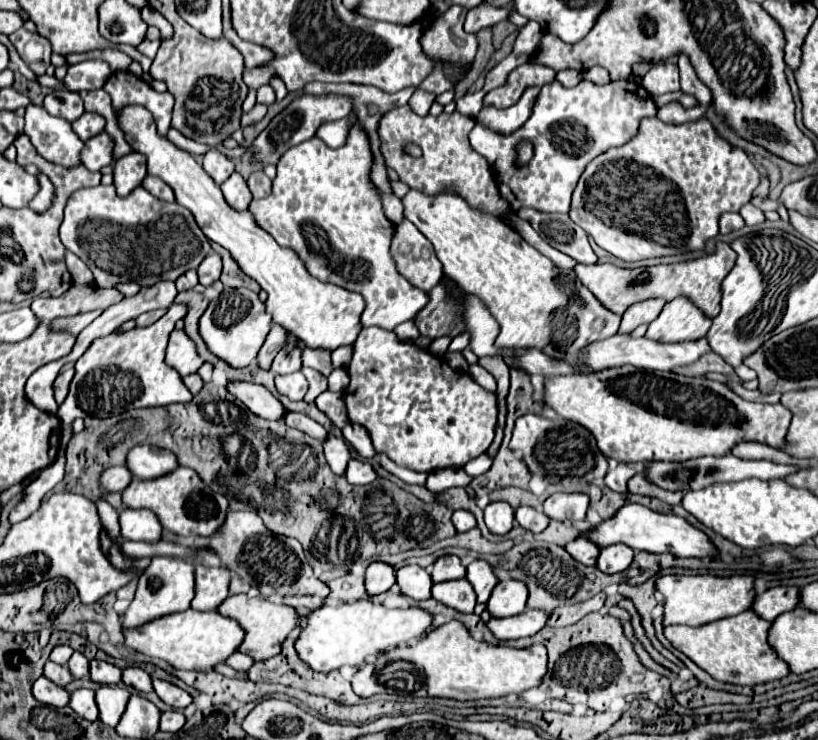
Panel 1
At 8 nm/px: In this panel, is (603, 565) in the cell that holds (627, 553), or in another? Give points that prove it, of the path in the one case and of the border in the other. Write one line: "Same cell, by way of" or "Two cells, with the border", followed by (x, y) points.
Same cell, by way of (613, 561), (603, 558)

